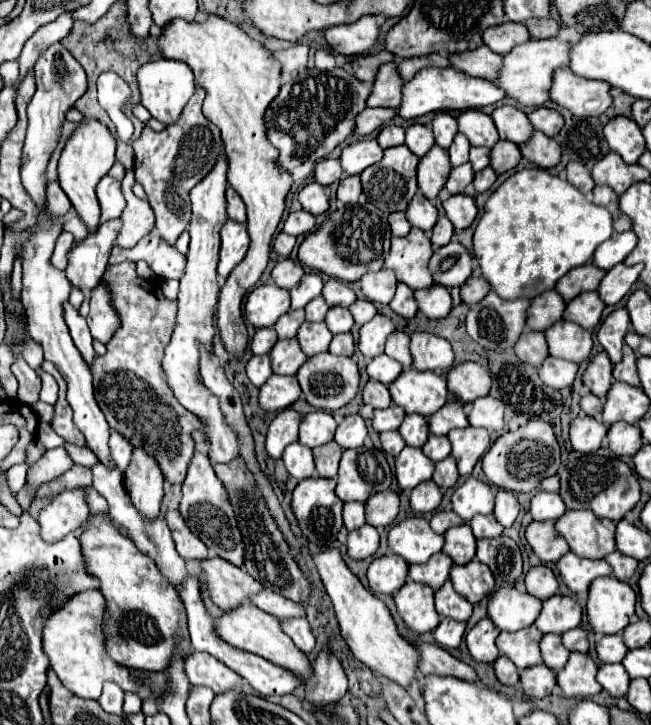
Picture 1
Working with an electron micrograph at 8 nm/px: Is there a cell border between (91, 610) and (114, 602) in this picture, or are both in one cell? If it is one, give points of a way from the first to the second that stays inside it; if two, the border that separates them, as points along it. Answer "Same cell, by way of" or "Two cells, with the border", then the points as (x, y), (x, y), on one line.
Two cells, with the border (99, 589), (105, 597), (102, 625), (105, 652), (109, 655), (109, 658), (112, 658), (119, 666), (126, 669), (154, 672)

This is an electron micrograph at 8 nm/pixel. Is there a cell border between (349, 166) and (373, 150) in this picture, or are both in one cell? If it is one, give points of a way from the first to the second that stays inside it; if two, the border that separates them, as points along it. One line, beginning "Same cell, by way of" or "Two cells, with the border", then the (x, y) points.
Same cell, by way of (357, 151)

